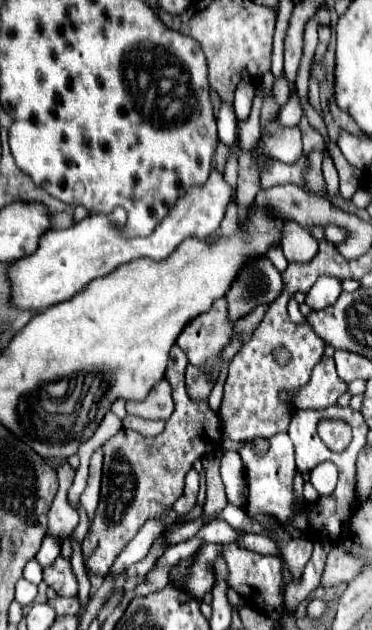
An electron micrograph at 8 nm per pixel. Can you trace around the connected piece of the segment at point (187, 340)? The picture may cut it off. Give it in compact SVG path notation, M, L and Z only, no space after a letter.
M226 299L214 301L214 309L198 315L182 335L176 345L186 353L188 361L204 373L214 369L214 363L220 361L222 349L232 341L234 321L228 317Z

